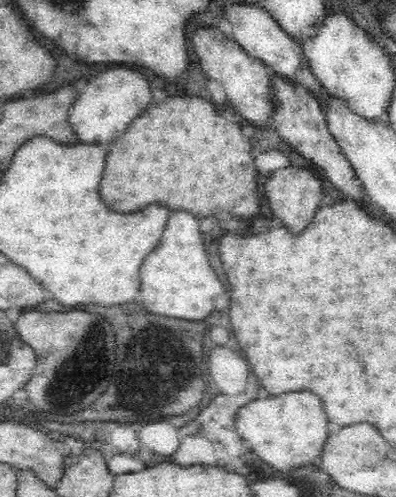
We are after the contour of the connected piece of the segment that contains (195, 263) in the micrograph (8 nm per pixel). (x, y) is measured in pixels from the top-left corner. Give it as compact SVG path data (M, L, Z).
M182 211L174 212L164 225L156 248L142 258L138 269L140 288L136 302L152 314L164 314L184 320L204 318L214 308L214 298L222 292L222 284L208 266L204 254L203 238L198 233L198 218Z

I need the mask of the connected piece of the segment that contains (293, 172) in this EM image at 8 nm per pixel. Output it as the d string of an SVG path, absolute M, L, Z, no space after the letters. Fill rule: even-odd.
M280 168L271 172L262 184L262 194L268 204L272 219L280 220L290 234L298 234L308 226L312 216L317 211L319 200L322 198L321 183L316 178L310 178L310 172L298 168Z

